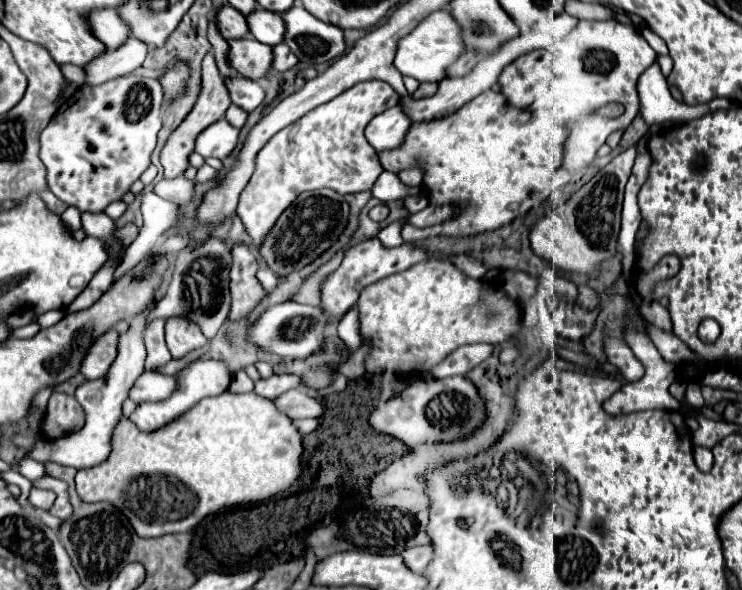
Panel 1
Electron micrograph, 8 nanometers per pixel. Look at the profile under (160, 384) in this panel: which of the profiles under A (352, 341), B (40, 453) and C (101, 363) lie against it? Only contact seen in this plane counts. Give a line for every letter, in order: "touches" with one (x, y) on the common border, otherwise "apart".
A: apart
B: touches (134, 384)
C: apart

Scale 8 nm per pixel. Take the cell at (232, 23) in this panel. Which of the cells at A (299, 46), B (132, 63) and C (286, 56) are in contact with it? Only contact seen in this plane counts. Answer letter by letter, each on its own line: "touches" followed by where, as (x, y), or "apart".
A: apart
B: apart
C: apart

